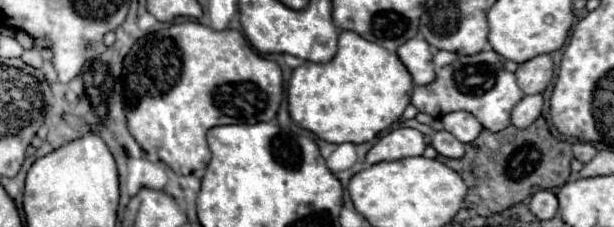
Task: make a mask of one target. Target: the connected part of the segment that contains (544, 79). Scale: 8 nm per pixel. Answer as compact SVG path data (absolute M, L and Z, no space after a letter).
M549 54L535 56L523 64L519 64L517 72L517 84L525 94L537 94L543 92L553 76L553 60Z

